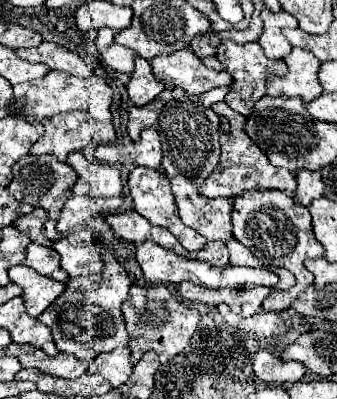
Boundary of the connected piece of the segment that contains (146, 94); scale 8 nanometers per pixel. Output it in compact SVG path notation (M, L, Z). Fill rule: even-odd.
M135 58L135 70L131 74L131 80L127 84L127 92L129 92L129 100L135 106L145 106L149 104L157 94L161 94L165 90L165 84L157 82L157 78L151 72L151 66L147 60Z

